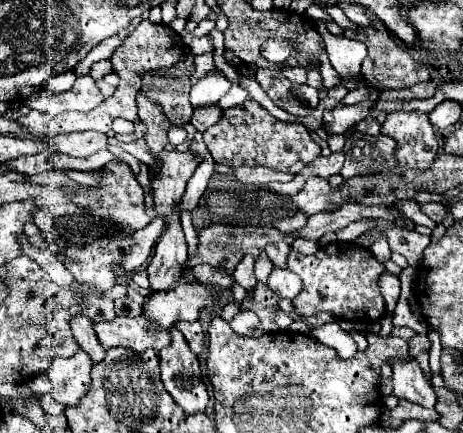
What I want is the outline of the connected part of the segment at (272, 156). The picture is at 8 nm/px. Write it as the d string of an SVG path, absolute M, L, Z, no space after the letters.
M245 101L243 105L225 109L223 119L205 131L205 145L213 161L219 165L227 167L263 165L291 175L297 175L307 163L319 157L319 145L311 139L305 125L277 121L257 101Z

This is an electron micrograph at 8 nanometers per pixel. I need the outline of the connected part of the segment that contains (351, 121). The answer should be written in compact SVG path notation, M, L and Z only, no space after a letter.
M339 103L331 111L323 113L323 123L325 123L323 129L329 135L345 133L345 131L349 131L349 127L353 129L361 119L365 119L367 113L371 111L371 107L373 107L373 103L357 103L357 105Z

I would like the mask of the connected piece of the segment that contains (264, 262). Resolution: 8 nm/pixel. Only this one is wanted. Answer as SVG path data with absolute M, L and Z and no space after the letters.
M263 250L259 259L257 259L257 263L255 263L255 277L257 277L257 281L261 281L261 279L267 281L267 277L269 277L271 271L273 271L273 263L269 261L269 258Z

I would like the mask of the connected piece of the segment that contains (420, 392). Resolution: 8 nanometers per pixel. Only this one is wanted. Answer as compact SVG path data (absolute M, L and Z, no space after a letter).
M413 357L393 367L393 395L399 401L409 401L427 409L435 407L435 393Z

